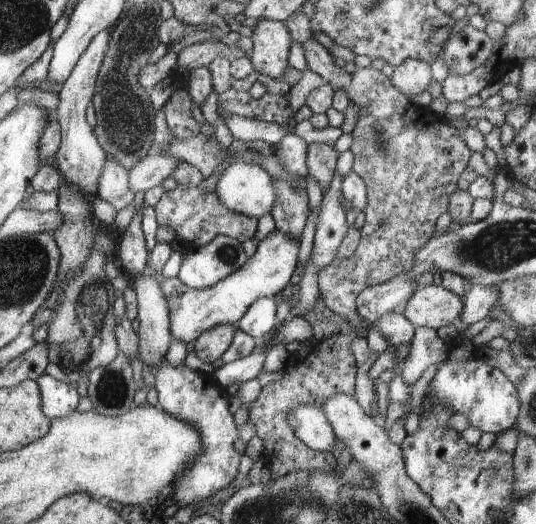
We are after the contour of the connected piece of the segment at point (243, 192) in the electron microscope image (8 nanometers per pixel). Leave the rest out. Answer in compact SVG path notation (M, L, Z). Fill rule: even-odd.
M234 162L222 172L216 194L229 210L260 219L278 202L274 179L264 168Z

